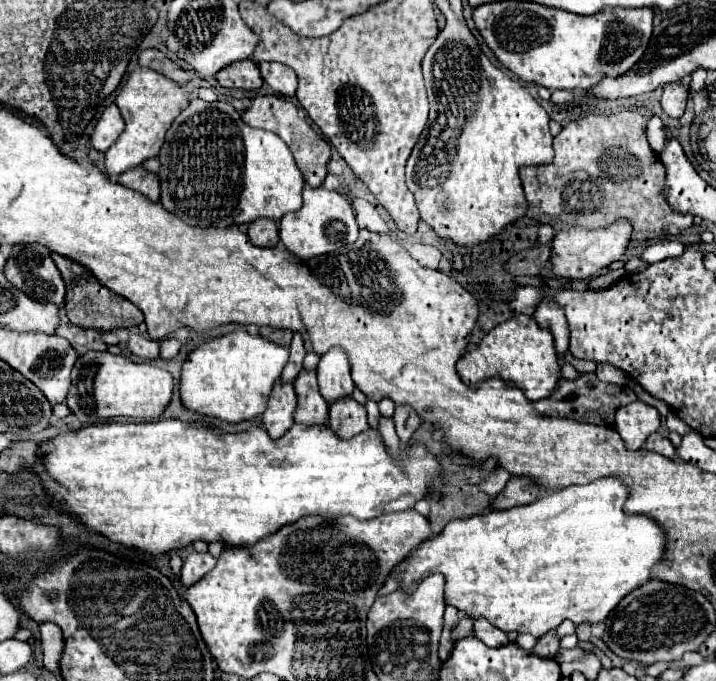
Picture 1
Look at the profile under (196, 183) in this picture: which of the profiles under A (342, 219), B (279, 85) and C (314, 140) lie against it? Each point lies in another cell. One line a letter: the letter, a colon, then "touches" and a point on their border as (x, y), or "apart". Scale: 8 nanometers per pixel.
A: touches (299, 208)
B: apart
C: touches (281, 139)

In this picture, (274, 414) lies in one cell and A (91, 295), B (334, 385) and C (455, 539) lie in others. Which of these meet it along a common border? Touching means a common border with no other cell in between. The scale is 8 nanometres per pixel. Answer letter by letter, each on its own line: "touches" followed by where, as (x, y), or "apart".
A: apart
B: apart
C: apart

